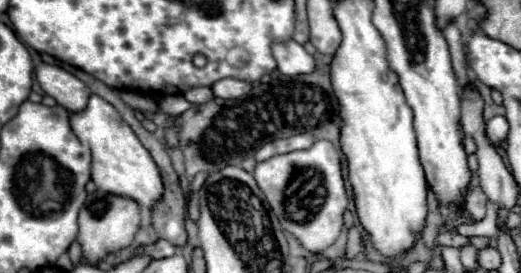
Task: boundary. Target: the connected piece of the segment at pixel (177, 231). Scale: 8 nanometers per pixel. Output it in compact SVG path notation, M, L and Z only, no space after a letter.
M70 68L70 72L72 74L76 74L90 90L92 90L92 94L96 94L96 96L100 96L100 98L104 98L106 102L110 102L116 110L118 110L118 114L124 118L124 122L134 130L134 134L140 138L140 142L148 148L148 152L152 154L152 158L154 158L154 162L158 164L158 168L160 168L160 174L162 174L162 180L164 180L164 198L154 206L154 210L150 212L150 216L152 216L152 224L160 230L160 236L164 238L164 240L170 240L172 244L176 244L176 246L184 246L186 244L186 240L188 240L188 234L186 234L186 226L184 226L184 222L186 222L186 198L184 198L184 192L182 192L182 188L180 188L180 180L178 180L178 174L176 174L176 170L174 170L174 166L172 166L172 160L170 160L170 156L168 156L168 152L164 150L164 146L162 146L162 140L160 140L160 136L158 134L152 134L152 132L148 132L148 130L144 130L142 128L142 124L136 120L136 116L134 116L134 110L130 108L130 106L126 106L122 100L120 100L120 92L118 90L114 90L114 88L110 88L110 86L106 86L106 84L102 84L100 80L96 80L96 78L92 78L90 74L86 74L86 72L82 72L82 70L78 70L78 68Z

